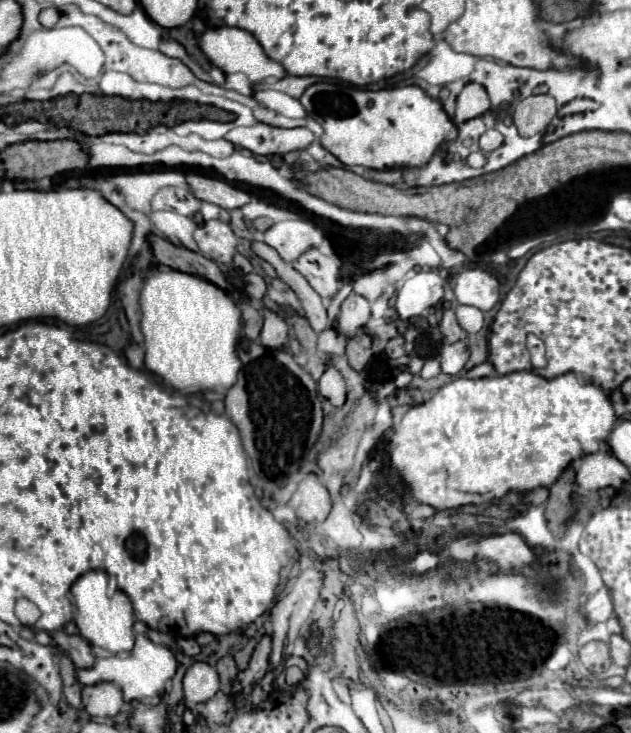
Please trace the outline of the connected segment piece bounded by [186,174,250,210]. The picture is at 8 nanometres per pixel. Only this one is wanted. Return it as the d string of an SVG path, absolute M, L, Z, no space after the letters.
M188 174L186 180L188 180L188 186L198 200L218 204L224 210L236 210L236 208L242 208L244 204L250 202L248 192L230 186L228 182L224 182L220 178Z

